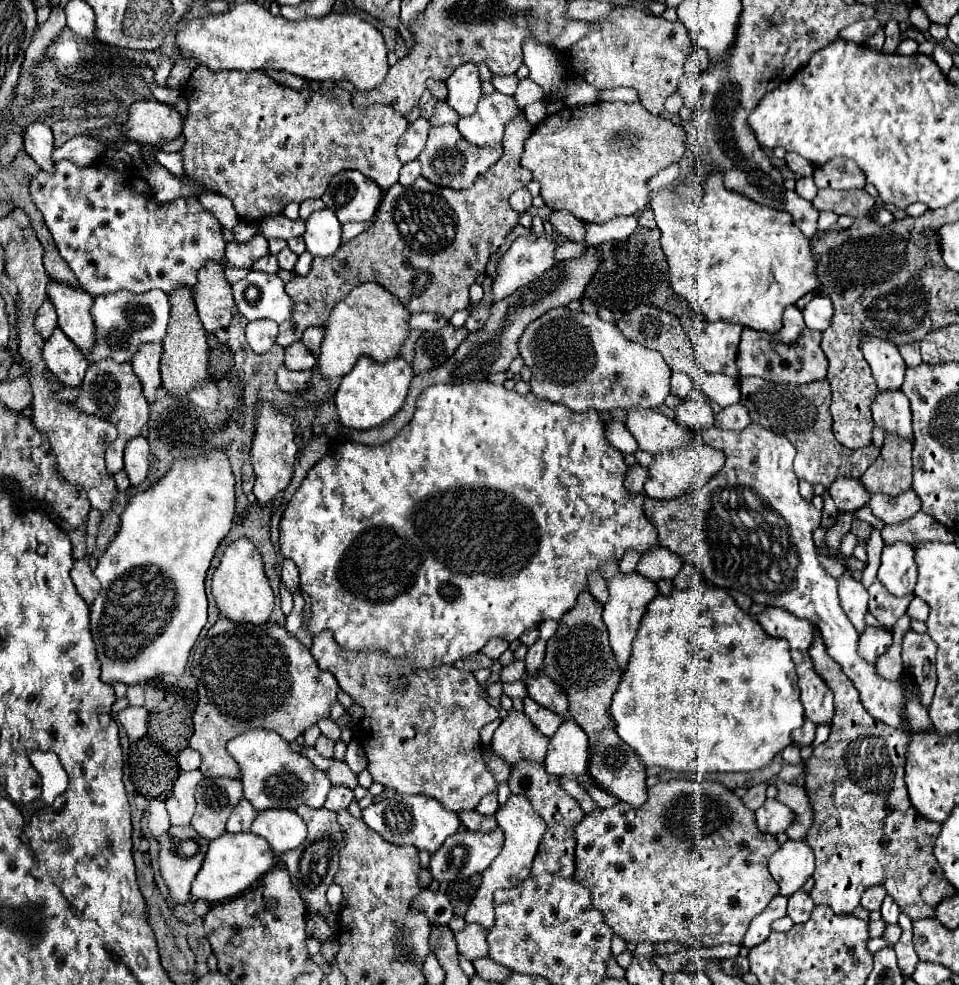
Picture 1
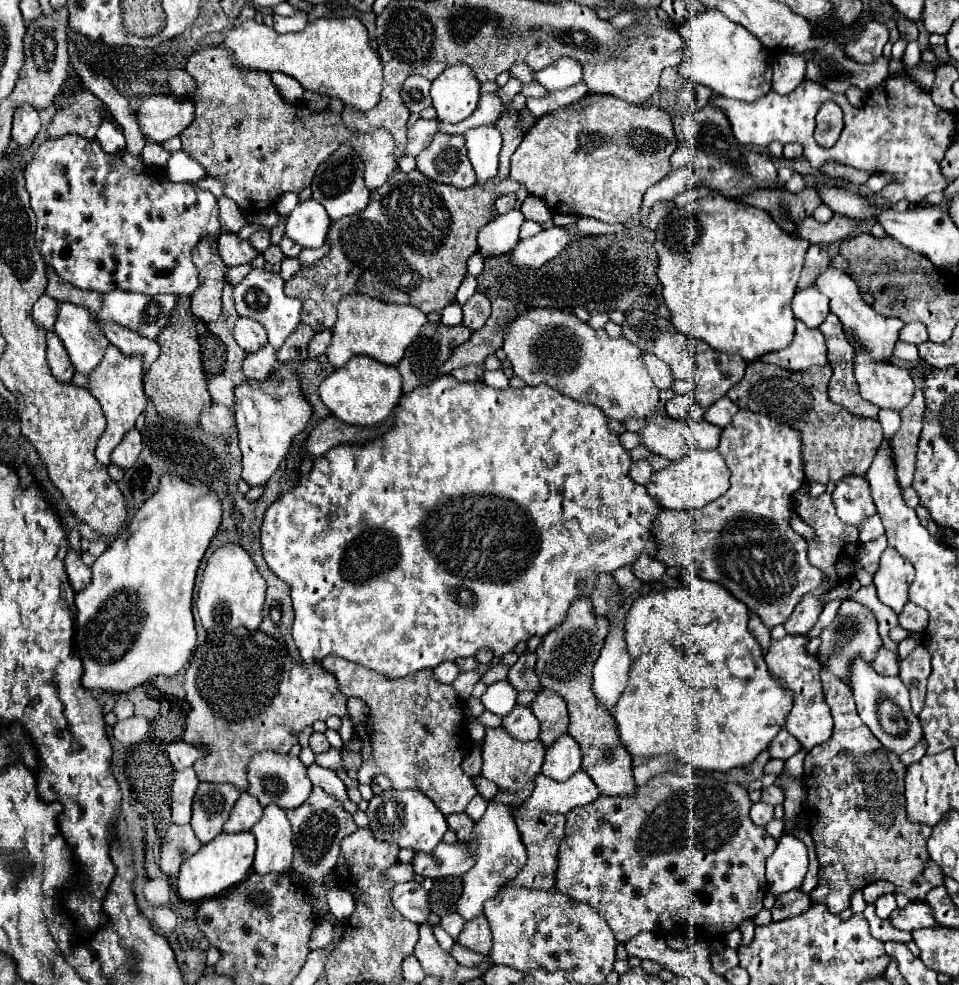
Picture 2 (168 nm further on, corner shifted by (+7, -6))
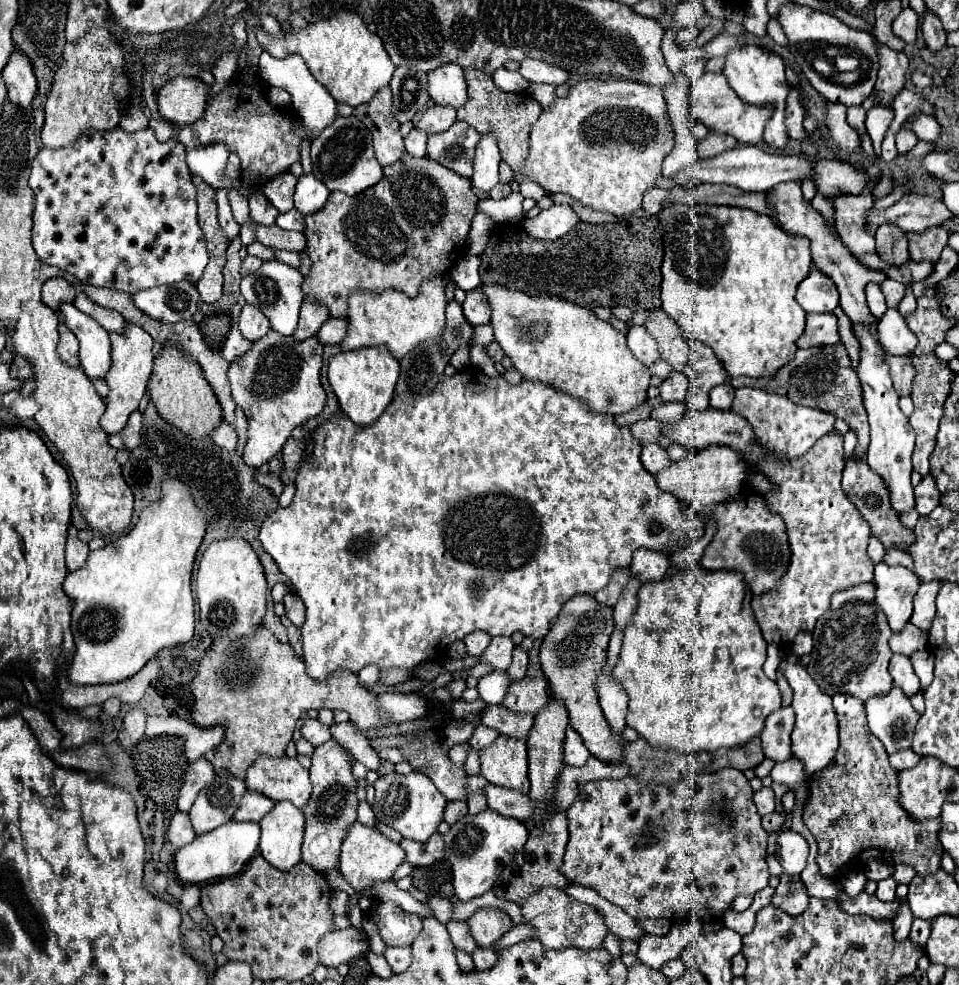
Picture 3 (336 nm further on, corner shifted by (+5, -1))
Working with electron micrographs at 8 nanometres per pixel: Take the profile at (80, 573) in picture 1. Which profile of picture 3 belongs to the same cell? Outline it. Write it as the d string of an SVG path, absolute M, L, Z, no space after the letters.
M70 536L66 542L66 566L68 570L78 570L88 560L88 544L82 542L78 536Z

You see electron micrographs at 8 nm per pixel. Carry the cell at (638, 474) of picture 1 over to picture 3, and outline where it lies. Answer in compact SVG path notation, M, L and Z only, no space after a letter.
M648 444L642 448L642 464L650 474L658 474L660 470L664 470L666 466L670 466L670 456L666 452L666 448L662 448L660 444Z

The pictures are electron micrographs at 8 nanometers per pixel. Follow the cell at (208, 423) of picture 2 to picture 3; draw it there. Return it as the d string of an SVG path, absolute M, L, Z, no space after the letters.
M222 422L220 424L220 448L232 452L236 448L236 440L238 440L238 436L234 434L234 428L230 424Z

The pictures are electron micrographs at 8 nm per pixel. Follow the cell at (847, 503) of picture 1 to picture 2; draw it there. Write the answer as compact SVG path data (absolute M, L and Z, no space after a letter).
M848 475L846 479L842 479L832 493L832 501L836 507L836 515L848 525L858 525L862 519L876 513L868 491L868 481L864 477Z

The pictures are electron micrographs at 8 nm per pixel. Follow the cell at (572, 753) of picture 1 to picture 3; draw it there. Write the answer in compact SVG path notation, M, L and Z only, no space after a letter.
M568 728L566 740L564 740L564 764L566 766L582 766L588 758L590 758L590 752L584 746L582 738L576 734L576 730Z

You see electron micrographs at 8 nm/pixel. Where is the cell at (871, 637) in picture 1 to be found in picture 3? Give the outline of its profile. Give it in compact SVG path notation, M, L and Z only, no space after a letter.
M894 654L892 660L890 660L890 666L888 666L888 672L890 672L890 676L894 678L894 686L902 688L902 692L904 692L908 698L912 698L914 694L918 694L918 692L922 690L922 688L920 688L920 680L918 680L918 676L914 674L910 656Z

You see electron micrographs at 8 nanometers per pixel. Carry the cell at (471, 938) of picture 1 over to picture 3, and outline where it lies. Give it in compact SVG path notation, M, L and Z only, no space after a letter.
M480 908L468 918L468 926L478 946L492 946L514 926L514 922L500 908Z

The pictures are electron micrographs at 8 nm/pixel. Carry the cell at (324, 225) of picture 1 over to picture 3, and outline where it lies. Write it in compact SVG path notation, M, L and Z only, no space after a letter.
M302 174L296 184L294 206L298 210L302 210L302 214L306 216L306 214L322 208L326 204L328 194L330 194L328 188L318 178L314 178L314 174Z

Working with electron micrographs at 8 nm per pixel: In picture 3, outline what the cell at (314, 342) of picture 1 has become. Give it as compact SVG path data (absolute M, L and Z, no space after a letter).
M328 318L320 330L318 330L318 340L322 344L340 344L346 336L348 330L348 320L346 318Z

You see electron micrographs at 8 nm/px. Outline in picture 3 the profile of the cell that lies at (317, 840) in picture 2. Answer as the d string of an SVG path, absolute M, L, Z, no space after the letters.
M334 740L314 748L312 768L310 768L310 780L314 784L314 792L304 808L306 836L302 844L302 860L318 872L326 872L338 866L340 846L342 846L340 842L342 838L346 838L346 830L350 822L356 820L358 780L352 774L352 764L354 764L354 756Z

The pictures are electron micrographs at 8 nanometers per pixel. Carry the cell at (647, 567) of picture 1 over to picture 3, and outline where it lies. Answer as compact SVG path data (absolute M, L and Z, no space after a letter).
M638 548L634 552L630 572L634 578L638 578L642 584L650 580L662 580L666 576L666 570L670 566L668 554L654 552L648 548Z

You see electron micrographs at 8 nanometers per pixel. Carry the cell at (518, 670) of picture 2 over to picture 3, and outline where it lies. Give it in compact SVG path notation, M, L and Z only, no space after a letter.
M516 648L516 650L514 650L512 664L510 664L510 668L506 670L508 676L510 676L510 680L514 680L514 682L516 682L516 680L522 680L524 674L526 674L526 668L528 668L528 654L526 654L526 650Z

